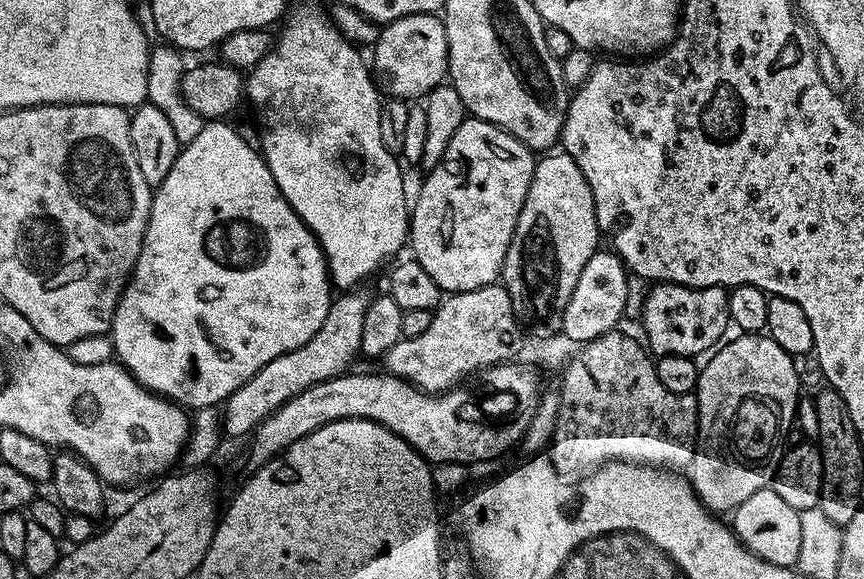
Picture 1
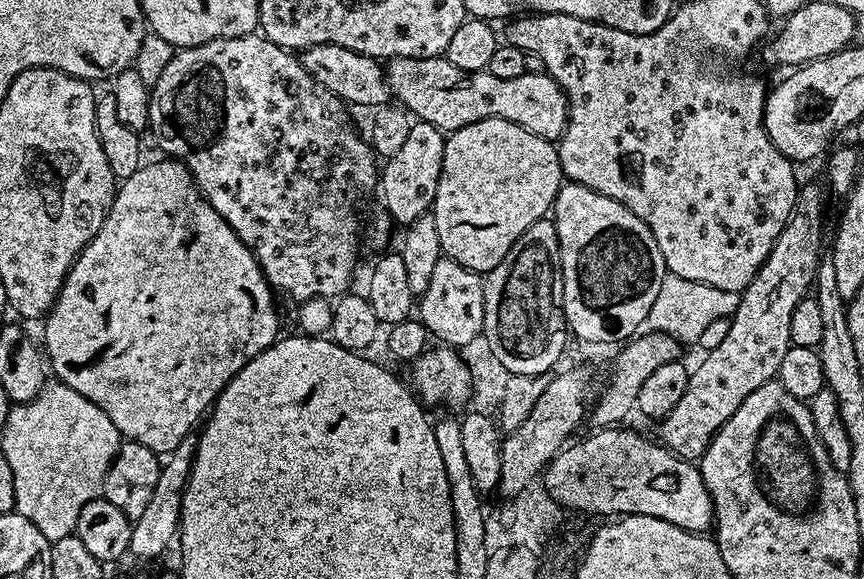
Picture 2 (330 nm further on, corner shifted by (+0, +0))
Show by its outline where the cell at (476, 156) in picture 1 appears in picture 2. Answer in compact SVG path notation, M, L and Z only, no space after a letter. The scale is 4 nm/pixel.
M486 118L482 122L462 126L462 130L451 133L444 141L442 174L438 178L438 194L431 210L438 222L438 238L442 238L444 255L475 272L492 272L494 266L510 254L510 246L514 246L514 242L518 242L534 222L545 219L553 211L556 195L563 183L560 153L553 141L530 134L530 130L502 118Z

